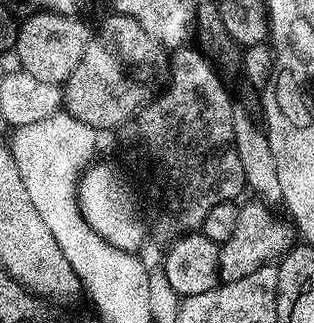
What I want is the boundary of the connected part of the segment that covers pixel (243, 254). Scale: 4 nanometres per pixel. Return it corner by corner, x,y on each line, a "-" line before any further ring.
273,177
268,184
248,185
250,197
241,204
237,228
231,239
220,251
220,276
224,281
237,281
246,274
252,274
261,266
271,264
284,256
295,244
295,224
282,213
276,213
276,207
283,202
281,185

